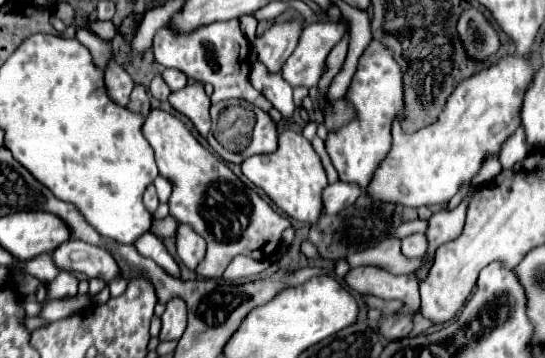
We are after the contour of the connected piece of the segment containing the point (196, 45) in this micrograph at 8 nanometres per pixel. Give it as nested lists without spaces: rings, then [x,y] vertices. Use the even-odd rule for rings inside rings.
[[[239,19],[203,25],[193,33],[177,33],[169,23],[165,23],[161,29],[157,29],[153,37],[153,53],[155,53],[155,61],[161,63],[163,67],[179,69],[189,79],[195,79],[199,83],[211,83],[213,85],[211,103],[219,103],[227,99],[245,99],[247,103],[257,105],[265,111],[273,107],[267,101],[267,97],[249,83],[251,65],[247,55],[251,53],[251,43],[243,35],[239,27]]]

